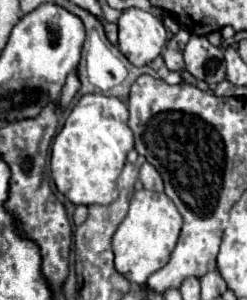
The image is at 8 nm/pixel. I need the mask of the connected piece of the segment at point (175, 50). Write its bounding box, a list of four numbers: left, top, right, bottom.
[162,28,190,72]

